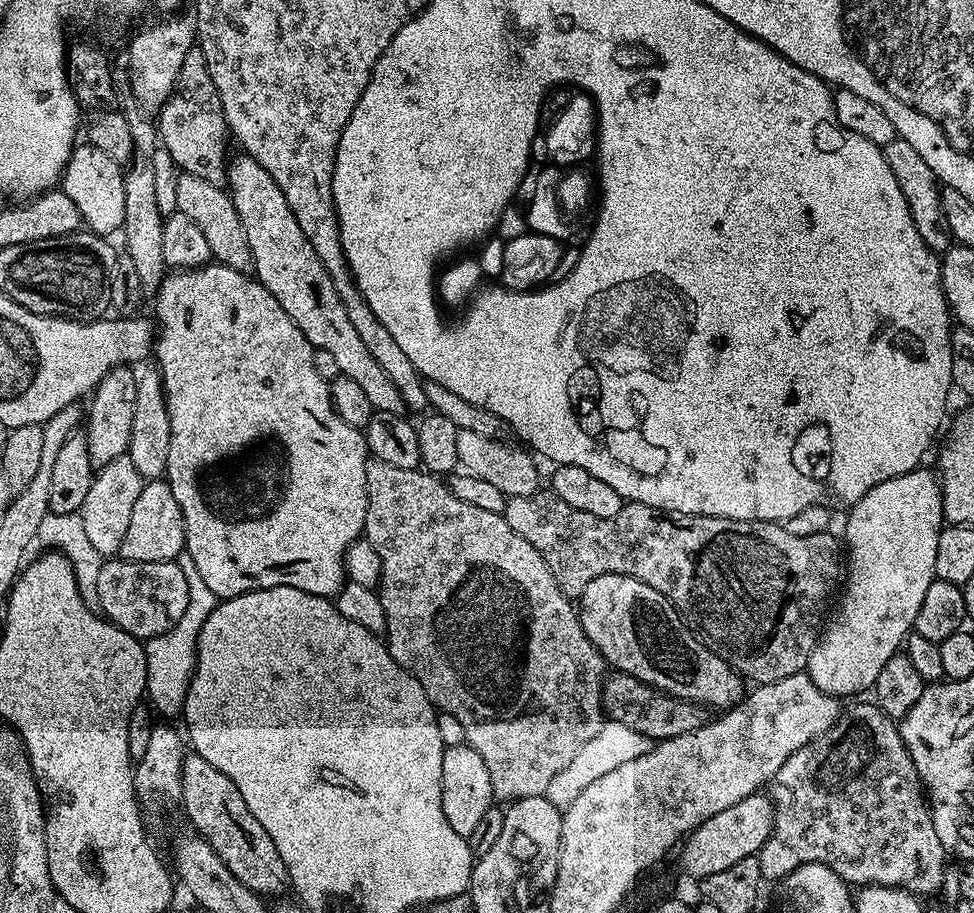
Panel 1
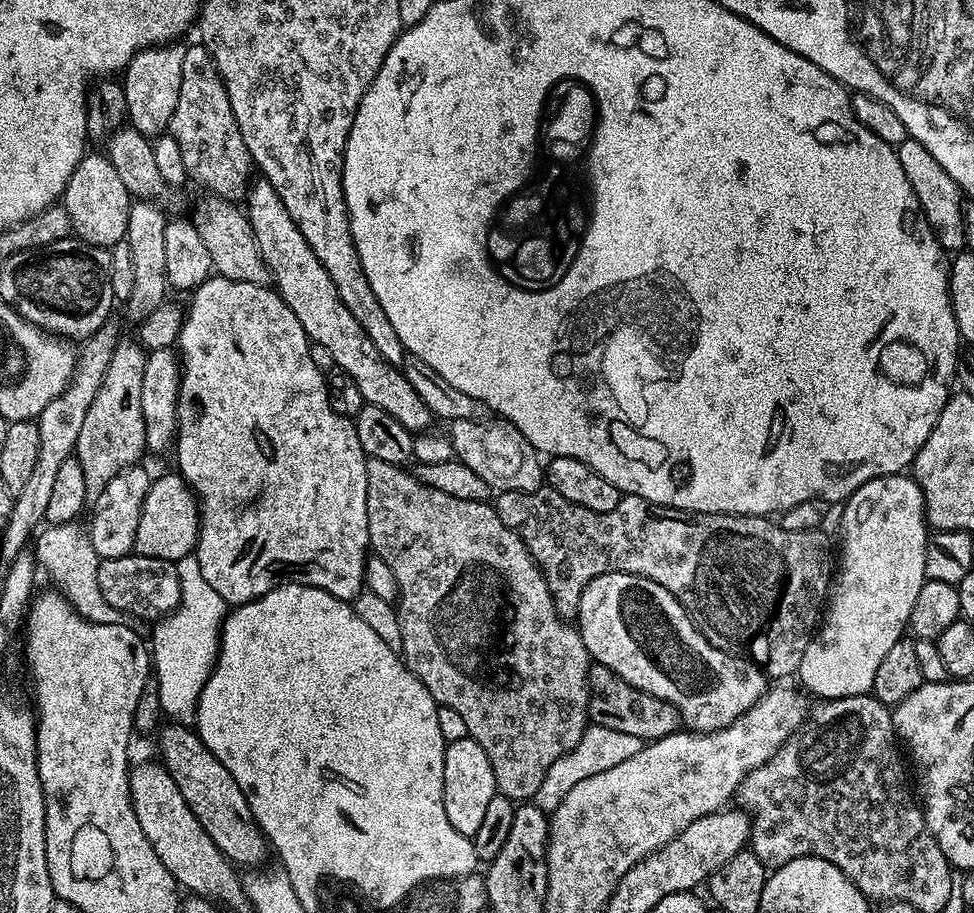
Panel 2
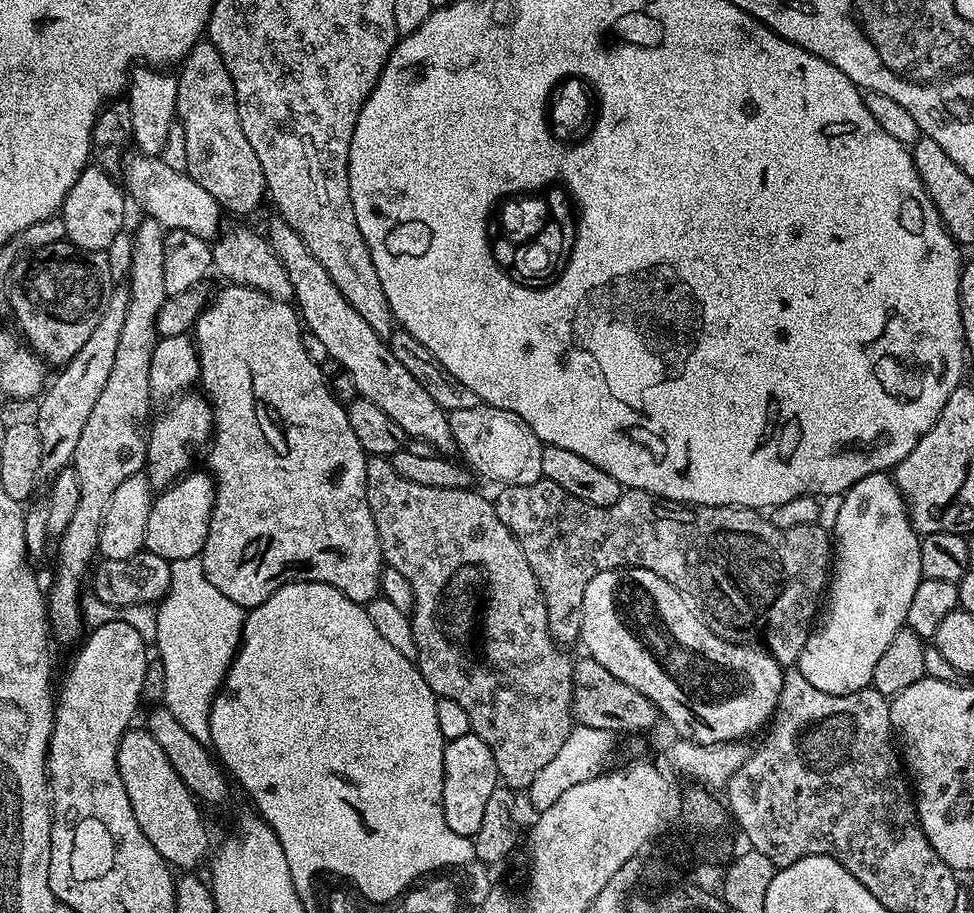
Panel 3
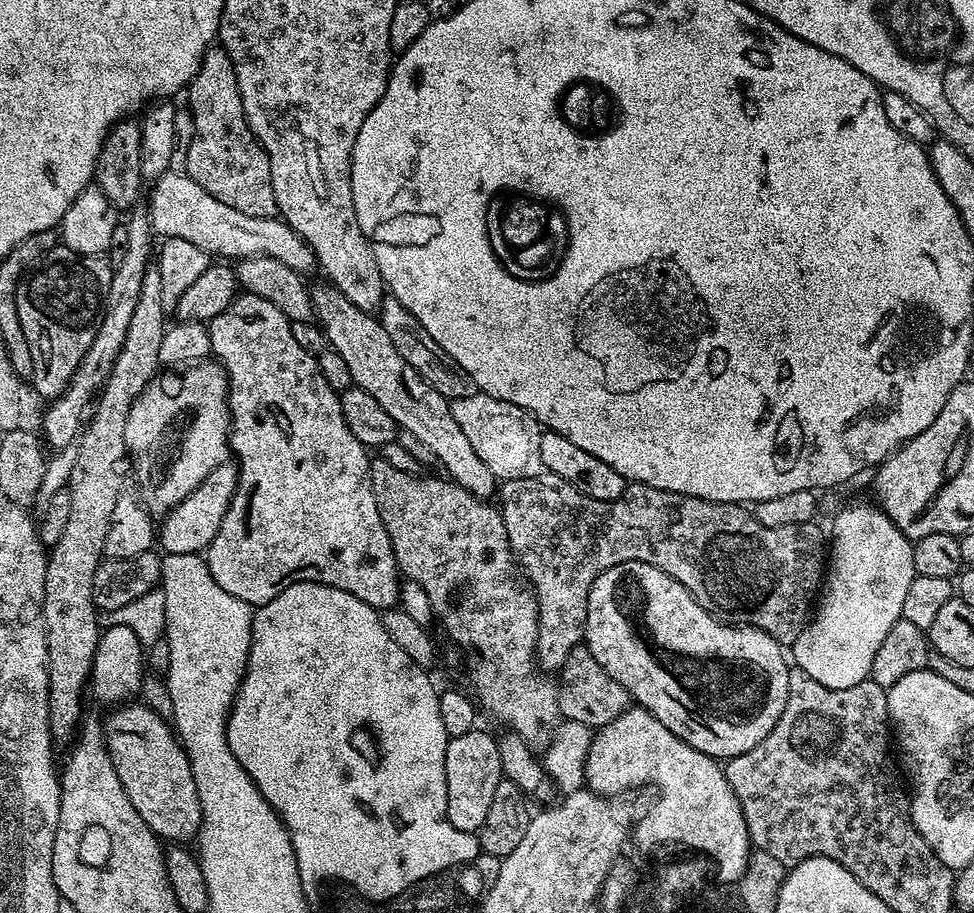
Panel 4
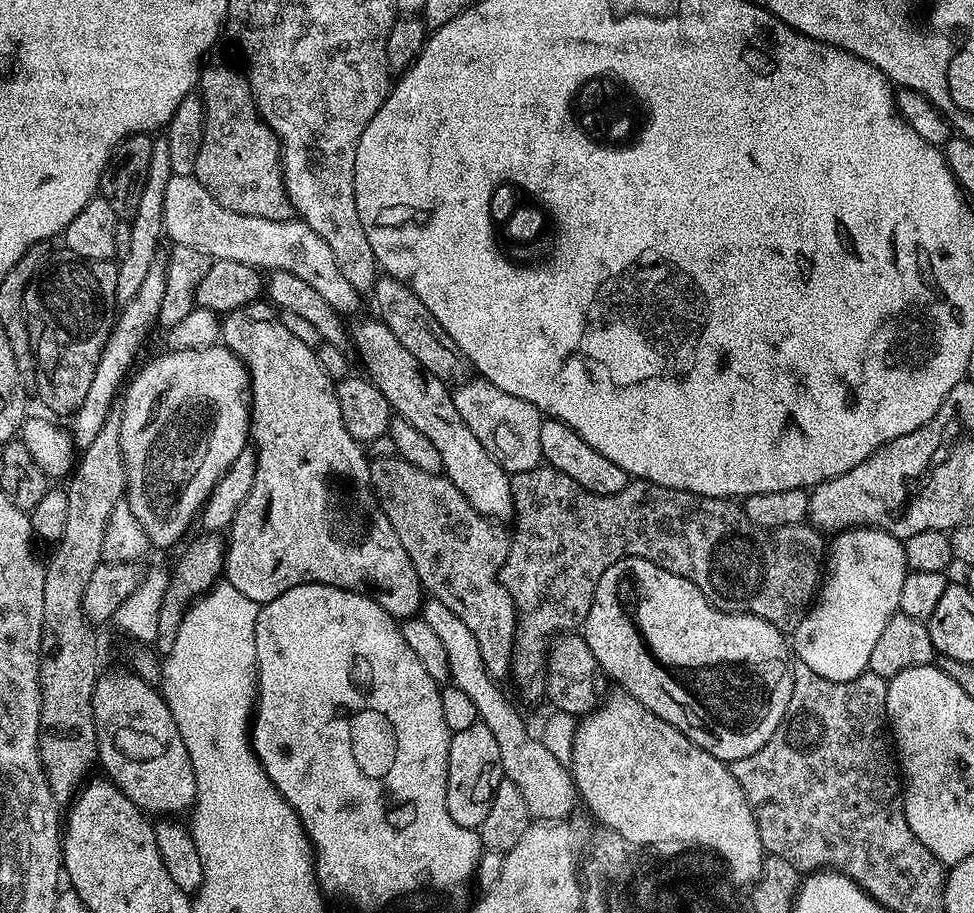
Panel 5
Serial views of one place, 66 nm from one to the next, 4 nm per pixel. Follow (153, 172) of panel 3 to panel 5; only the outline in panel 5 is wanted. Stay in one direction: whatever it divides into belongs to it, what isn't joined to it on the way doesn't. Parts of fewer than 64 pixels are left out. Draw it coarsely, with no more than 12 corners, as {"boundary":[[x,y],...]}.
{"boundary":[[195,175],[166,182],[163,233],[211,261],[294,274],[359,310],[303,220],[226,210]]}

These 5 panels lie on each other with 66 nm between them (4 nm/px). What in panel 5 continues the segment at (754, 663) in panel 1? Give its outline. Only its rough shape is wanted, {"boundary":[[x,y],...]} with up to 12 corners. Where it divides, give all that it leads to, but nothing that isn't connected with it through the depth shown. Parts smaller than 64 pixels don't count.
{"boundary":[[511,473],[508,676],[545,699],[550,641],[624,556],[791,629],[826,540],[638,479],[599,496]]}

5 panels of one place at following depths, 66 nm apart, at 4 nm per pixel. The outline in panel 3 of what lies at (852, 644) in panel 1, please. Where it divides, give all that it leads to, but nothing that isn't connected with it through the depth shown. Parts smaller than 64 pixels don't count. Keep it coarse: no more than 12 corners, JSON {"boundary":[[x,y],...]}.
{"boundary":[[888,472],[830,524],[826,607],[798,661],[826,694],[871,685],[922,579]]}

